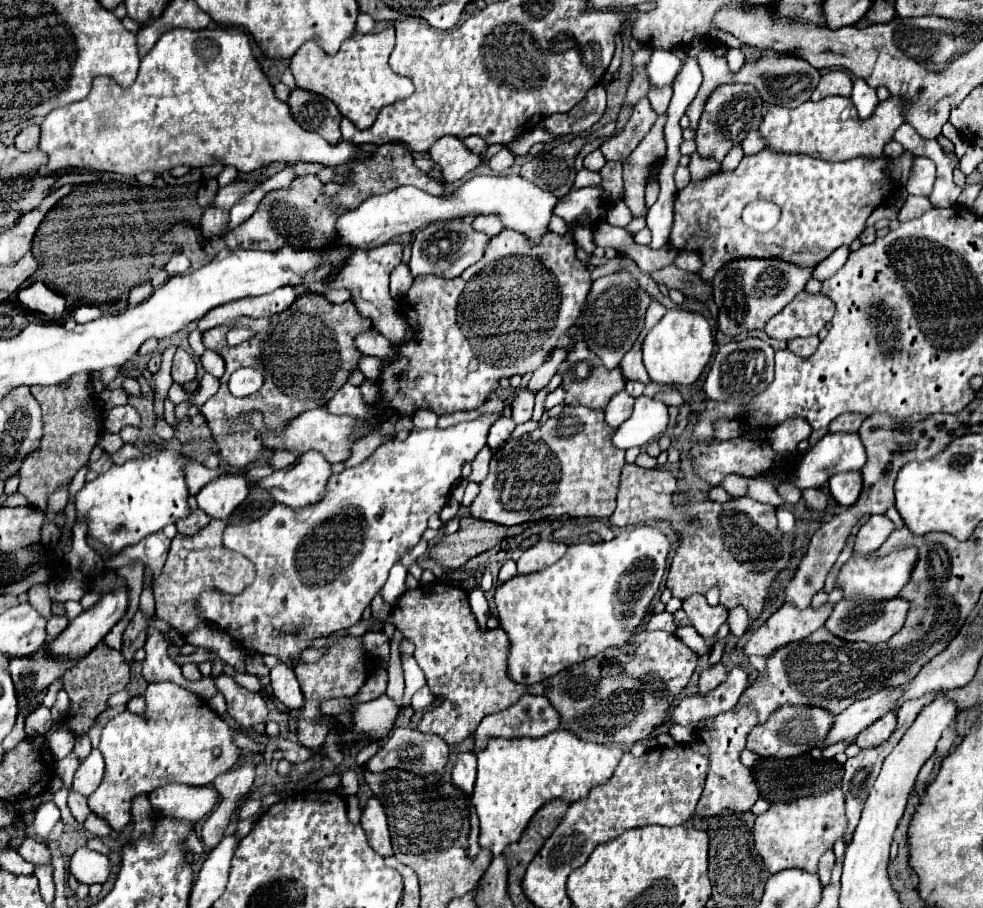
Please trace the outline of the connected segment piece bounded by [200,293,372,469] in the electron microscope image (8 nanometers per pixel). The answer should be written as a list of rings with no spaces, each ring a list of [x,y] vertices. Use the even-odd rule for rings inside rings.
[[[308,293],[300,295],[290,305],[290,309],[276,313],[272,317],[262,319],[240,317],[232,325],[208,329],[202,335],[204,347],[224,357],[226,371],[220,379],[218,393],[210,397],[200,407],[200,411],[208,421],[214,441],[218,443],[220,457],[228,465],[242,469],[244,465],[260,459],[262,457],[260,451],[264,449],[262,441],[256,439],[256,435],[240,435],[240,433],[226,435],[226,431],[222,431],[222,419],[226,419],[226,415],[238,415],[238,411],[258,409],[264,411],[266,423],[282,427],[286,419],[292,419],[294,415],[300,415],[310,407],[322,407],[324,403],[328,403],[330,395],[334,395],[334,391],[338,391],[338,387],[346,383],[346,377],[358,367],[358,359],[362,357],[362,353],[354,345],[354,335],[360,331],[368,331],[370,327],[372,321],[358,315],[352,301],[334,305],[318,293]],[[232,327],[248,327],[254,331],[254,337],[236,347],[230,347],[226,343],[226,333]],[[240,367],[254,367],[264,373],[264,385],[248,397],[234,397],[228,391],[228,377]]]

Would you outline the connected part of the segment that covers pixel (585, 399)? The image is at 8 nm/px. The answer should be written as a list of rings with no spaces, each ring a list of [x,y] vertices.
[[[584,341],[574,343],[574,347],[568,351],[568,357],[560,365],[558,371],[562,373],[562,385],[566,389],[564,403],[568,403],[568,405],[586,405],[590,409],[604,409],[606,403],[612,399],[612,395],[622,391],[626,385],[622,369],[616,367],[616,369],[608,371],[602,365],[602,361],[598,359],[598,355],[594,351],[590,351]]]

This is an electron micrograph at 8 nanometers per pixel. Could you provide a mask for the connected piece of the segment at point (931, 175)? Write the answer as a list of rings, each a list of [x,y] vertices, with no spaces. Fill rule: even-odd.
[[[916,157],[905,189],[910,195],[930,195],[936,181],[936,165],[928,157]]]

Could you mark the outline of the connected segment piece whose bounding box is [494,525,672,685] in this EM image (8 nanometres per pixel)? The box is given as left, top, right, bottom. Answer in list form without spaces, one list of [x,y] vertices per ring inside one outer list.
[[[636,525],[632,529],[620,531],[610,541],[568,545],[566,555],[554,565],[530,575],[516,575],[496,587],[494,601],[499,625],[510,639],[510,679],[522,685],[534,685],[574,663],[580,663],[582,659],[598,655],[610,645],[618,645],[622,651],[628,651],[626,643],[642,625],[642,615],[650,607],[650,601],[662,581],[670,545],[672,539],[668,539],[668,535],[658,527]]]

